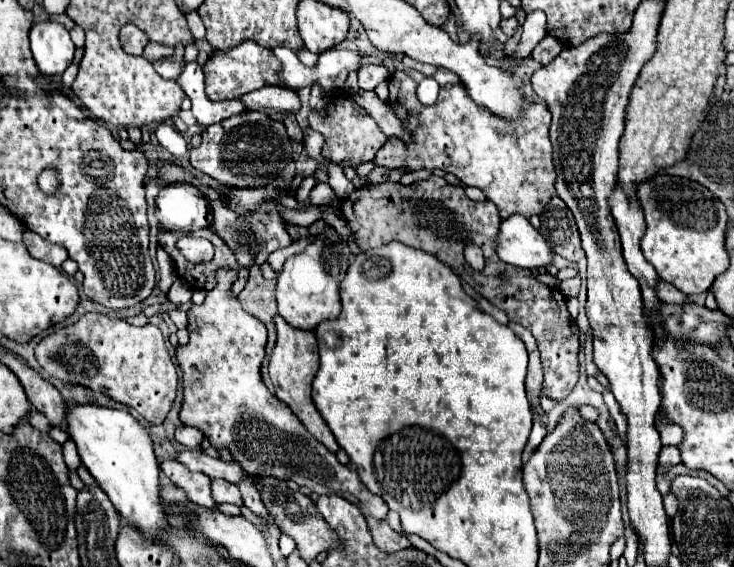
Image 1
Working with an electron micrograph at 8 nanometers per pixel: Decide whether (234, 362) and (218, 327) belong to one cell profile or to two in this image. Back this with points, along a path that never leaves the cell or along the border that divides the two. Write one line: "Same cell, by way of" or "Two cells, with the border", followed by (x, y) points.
Same cell, by way of (224, 346)

